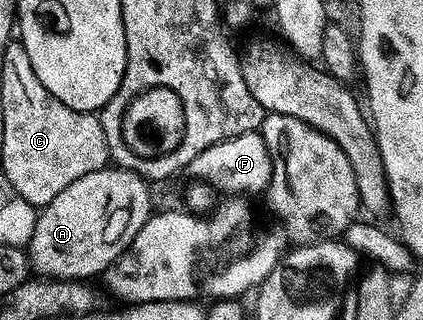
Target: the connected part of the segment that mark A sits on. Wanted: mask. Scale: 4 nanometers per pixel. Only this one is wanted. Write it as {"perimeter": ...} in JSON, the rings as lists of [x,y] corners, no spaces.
{"perimeter":[[[107,167],[105,169],[97,169],[96,171],[88,171],[88,175],[80,175],[80,179],[72,179],[72,183],[68,183],[68,187],[64,187],[64,191],[60,191],[60,195],[56,195],[56,199],[52,199],[52,203],[41,206],[38,218],[36,219],[36,227],[32,231],[32,239],[28,246],[28,265],[31,270],[34,269],[39,278],[49,279],[51,281],[78,281],[81,279],[94,279],[97,275],[105,274],[106,268],[123,253],[128,246],[134,242],[134,237],[140,231],[140,227],[151,217],[152,208],[150,209],[150,189],[141,177],[137,177],[129,169],[120,169],[117,167]]]}

